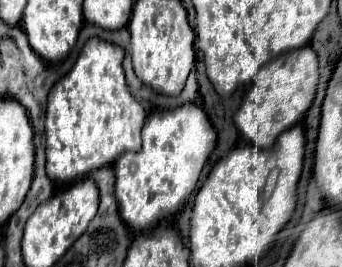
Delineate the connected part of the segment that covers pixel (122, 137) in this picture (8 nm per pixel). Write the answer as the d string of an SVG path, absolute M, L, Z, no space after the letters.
M96 37L88 39L72 71L52 87L48 95L48 109L46 109L46 173L52 181L68 183L68 185L76 183L86 173L112 165L122 153L142 149L140 131L146 113L144 107L132 97L126 85L122 59L124 59L122 47Z

